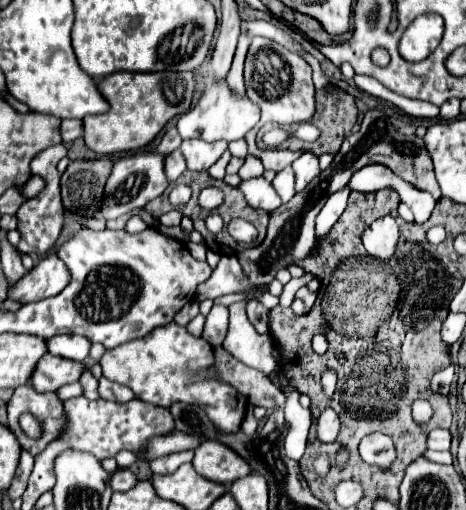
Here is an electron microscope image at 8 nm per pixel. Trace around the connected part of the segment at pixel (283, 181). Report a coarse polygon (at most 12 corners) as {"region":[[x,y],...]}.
{"region":[[292,168],[278,172],[272,186],[282,204],[294,196]]}

